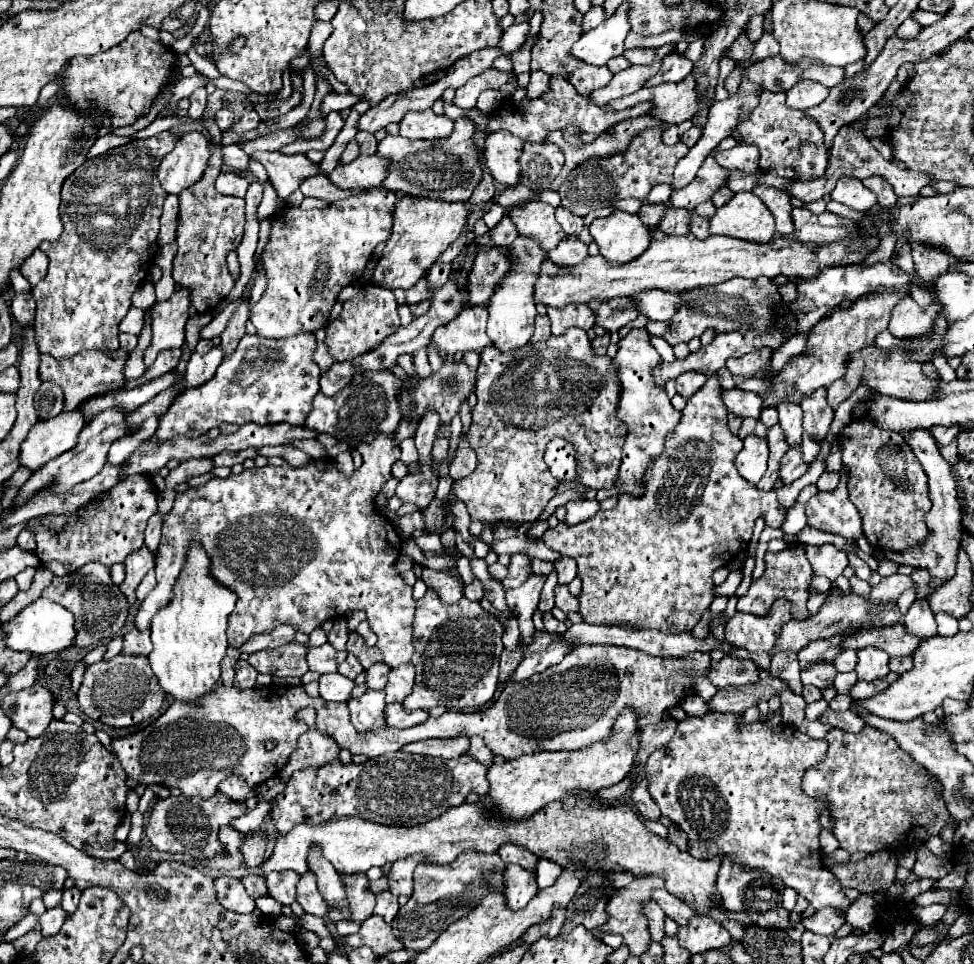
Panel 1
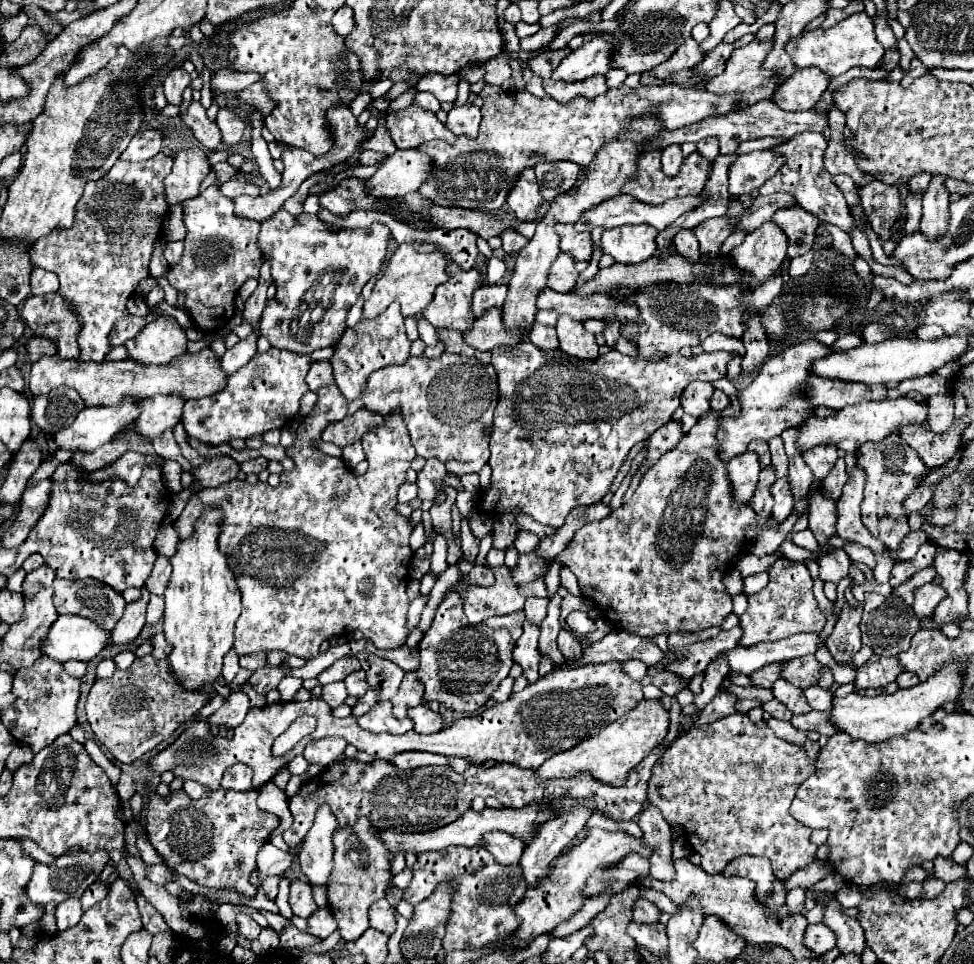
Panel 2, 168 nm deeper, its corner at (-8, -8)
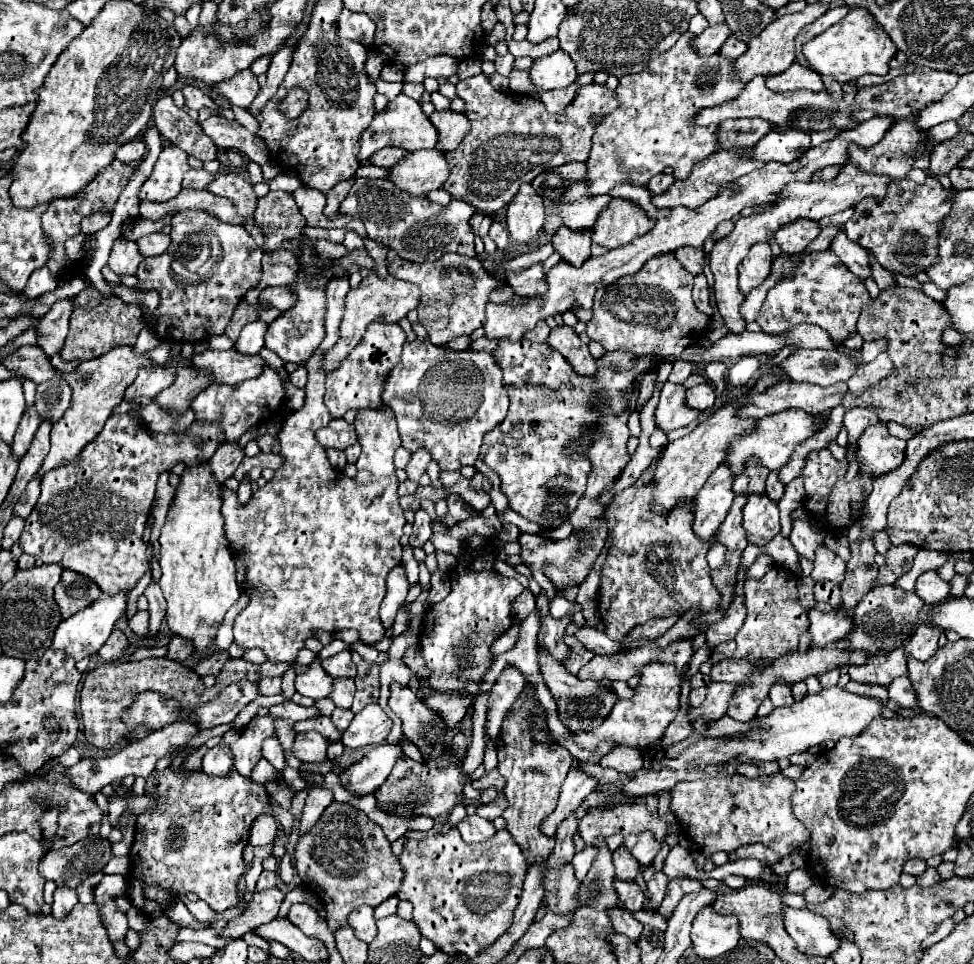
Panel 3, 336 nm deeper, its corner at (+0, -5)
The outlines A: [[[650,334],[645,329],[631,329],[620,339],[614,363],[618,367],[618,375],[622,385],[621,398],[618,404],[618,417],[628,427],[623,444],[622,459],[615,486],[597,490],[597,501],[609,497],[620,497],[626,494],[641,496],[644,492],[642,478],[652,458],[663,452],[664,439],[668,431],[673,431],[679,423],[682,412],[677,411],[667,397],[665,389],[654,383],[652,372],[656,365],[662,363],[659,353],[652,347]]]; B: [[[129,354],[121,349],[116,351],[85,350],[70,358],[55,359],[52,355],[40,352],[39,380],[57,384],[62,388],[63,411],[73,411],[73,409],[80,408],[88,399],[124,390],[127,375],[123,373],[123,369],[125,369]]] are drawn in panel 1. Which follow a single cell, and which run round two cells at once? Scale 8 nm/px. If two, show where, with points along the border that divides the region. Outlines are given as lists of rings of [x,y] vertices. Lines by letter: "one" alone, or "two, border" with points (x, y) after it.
A: one
B: one

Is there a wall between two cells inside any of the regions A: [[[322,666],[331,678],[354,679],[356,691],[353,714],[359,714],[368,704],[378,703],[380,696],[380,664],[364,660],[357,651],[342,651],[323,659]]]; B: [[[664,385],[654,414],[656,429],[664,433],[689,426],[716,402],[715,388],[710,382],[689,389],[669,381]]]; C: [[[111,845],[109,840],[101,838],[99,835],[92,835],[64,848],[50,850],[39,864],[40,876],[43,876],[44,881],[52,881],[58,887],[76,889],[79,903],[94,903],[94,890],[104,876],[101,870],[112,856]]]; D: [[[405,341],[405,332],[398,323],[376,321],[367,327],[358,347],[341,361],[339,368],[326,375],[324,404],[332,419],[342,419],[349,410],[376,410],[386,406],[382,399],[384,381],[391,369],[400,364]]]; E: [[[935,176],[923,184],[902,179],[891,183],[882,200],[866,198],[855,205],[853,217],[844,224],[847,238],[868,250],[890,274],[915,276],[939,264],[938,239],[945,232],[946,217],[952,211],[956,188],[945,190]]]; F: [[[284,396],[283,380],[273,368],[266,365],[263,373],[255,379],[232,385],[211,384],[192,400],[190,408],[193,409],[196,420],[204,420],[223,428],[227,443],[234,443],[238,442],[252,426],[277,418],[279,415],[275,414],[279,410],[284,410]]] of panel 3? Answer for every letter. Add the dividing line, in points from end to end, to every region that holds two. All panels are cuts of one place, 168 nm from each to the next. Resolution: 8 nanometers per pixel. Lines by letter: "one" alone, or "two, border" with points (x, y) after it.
A: two, border (352, 652), (351, 658), (356, 668), (354, 678)
B: two, border (686, 389), (684, 401), (700, 412)
C: two, border (100, 872), (91, 873), (76, 888)
D: one
E: one
F: one

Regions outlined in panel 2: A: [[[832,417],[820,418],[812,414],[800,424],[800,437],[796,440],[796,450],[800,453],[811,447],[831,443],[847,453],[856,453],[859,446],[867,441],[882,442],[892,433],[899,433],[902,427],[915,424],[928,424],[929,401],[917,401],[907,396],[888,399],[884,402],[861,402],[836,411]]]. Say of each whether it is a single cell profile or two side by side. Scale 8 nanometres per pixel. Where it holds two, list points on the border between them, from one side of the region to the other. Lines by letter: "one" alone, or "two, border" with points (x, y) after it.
A: one

